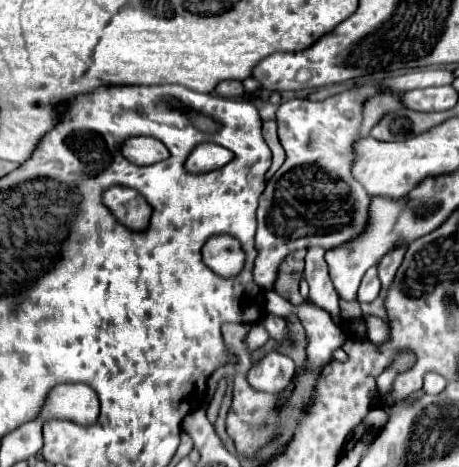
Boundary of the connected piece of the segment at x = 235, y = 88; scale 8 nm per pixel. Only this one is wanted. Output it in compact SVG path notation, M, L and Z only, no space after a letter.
M223 80L215 88L215 94L217 96L225 96L225 98L239 98L239 96L243 96L243 92L245 90L243 90L239 80Z

